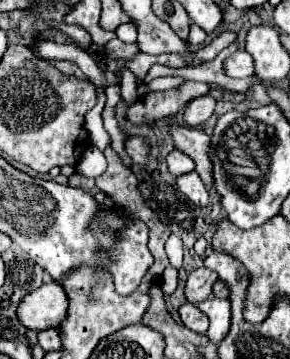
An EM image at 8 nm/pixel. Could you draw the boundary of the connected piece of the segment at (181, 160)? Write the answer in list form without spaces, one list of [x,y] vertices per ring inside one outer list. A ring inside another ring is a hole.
[[[173,149],[173,151],[167,155],[167,165],[169,165],[171,175],[175,175],[175,177],[185,175],[185,173],[189,173],[189,171],[195,169],[193,159],[189,159],[185,153],[181,153],[181,151],[177,151],[177,149]]]

